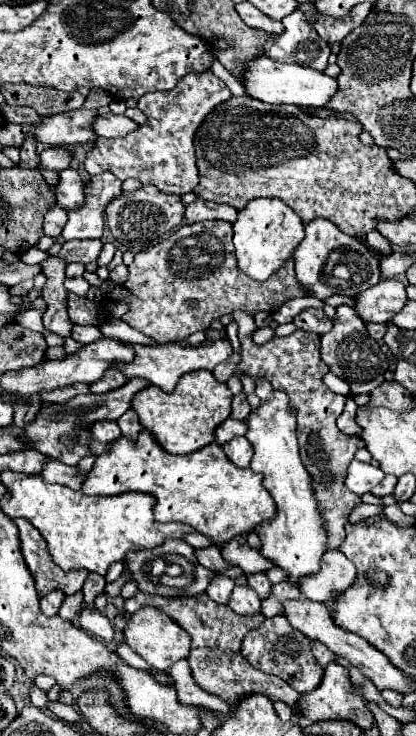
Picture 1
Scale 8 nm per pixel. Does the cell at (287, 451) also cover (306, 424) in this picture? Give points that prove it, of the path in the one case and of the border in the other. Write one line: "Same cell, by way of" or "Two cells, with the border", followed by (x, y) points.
Two cells, with the border (274, 390), (284, 391), (289, 396), (292, 410), (296, 412), (296, 434), (300, 458), (312, 479), (314, 498), (316, 498)

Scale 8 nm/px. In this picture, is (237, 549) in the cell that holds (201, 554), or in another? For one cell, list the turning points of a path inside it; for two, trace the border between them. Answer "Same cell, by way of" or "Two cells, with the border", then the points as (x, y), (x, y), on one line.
Two cells, with the border (221, 546), (222, 558), (225, 559), (225, 561), (230, 566)

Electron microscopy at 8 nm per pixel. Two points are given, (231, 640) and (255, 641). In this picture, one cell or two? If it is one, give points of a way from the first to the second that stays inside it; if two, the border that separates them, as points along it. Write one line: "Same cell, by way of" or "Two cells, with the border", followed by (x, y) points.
Two cells, with the border (266, 618), (260, 627), (249, 631), (249, 634), (245, 635), (241, 653), (249, 661), (250, 666), (263, 673), (280, 677), (301, 695)

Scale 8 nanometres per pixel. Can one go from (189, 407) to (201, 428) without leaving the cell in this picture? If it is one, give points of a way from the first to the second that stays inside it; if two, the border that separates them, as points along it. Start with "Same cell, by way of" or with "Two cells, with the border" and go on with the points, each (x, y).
Same cell, by way of (191, 426)

